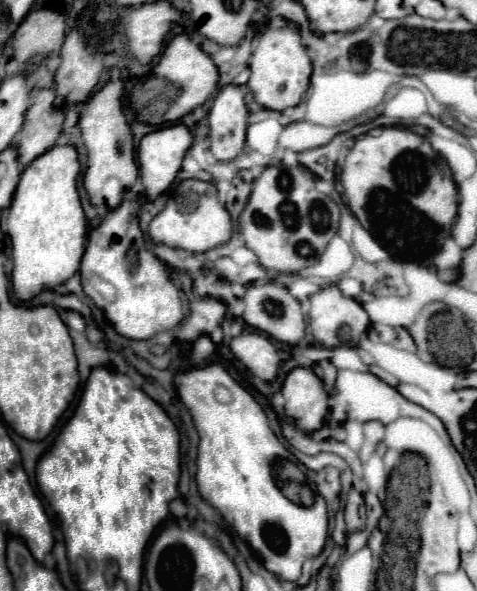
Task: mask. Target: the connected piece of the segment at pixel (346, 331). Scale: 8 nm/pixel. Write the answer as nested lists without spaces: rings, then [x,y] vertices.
[[[336,285],[324,287],[310,297],[308,319],[310,319],[314,339],[318,343],[322,343],[324,347],[340,347],[340,345],[356,347],[360,337],[368,331],[368,325],[370,325],[370,319],[368,319],[368,313],[364,311],[364,307],[360,303],[356,303],[354,299],[344,297]]]

